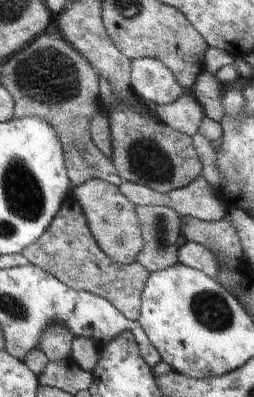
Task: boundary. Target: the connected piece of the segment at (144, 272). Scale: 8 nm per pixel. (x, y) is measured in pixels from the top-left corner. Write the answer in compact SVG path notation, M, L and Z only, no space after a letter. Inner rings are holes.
M72 193L65 197L61 208L34 243L21 254L35 266L41 267L58 281L75 290L84 290L106 298L124 317L137 321L140 315L142 292L151 274L142 264L115 262L106 255L93 238L82 208Z

